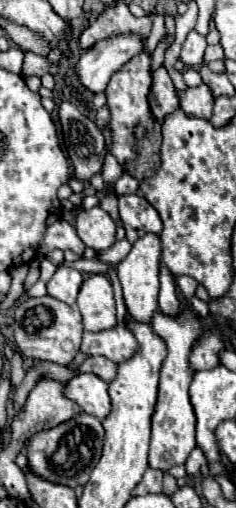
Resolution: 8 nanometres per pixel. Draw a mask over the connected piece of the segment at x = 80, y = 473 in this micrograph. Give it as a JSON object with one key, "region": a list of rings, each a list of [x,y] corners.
{"region":[[[79,414],[77,418],[71,418],[69,422],[63,422],[57,428],[37,432],[27,442],[27,458],[29,458],[29,472],[53,482],[63,484],[69,488],[85,486],[89,482],[89,476],[93,472],[93,466],[101,458],[103,448],[103,424],[95,416]]]}

